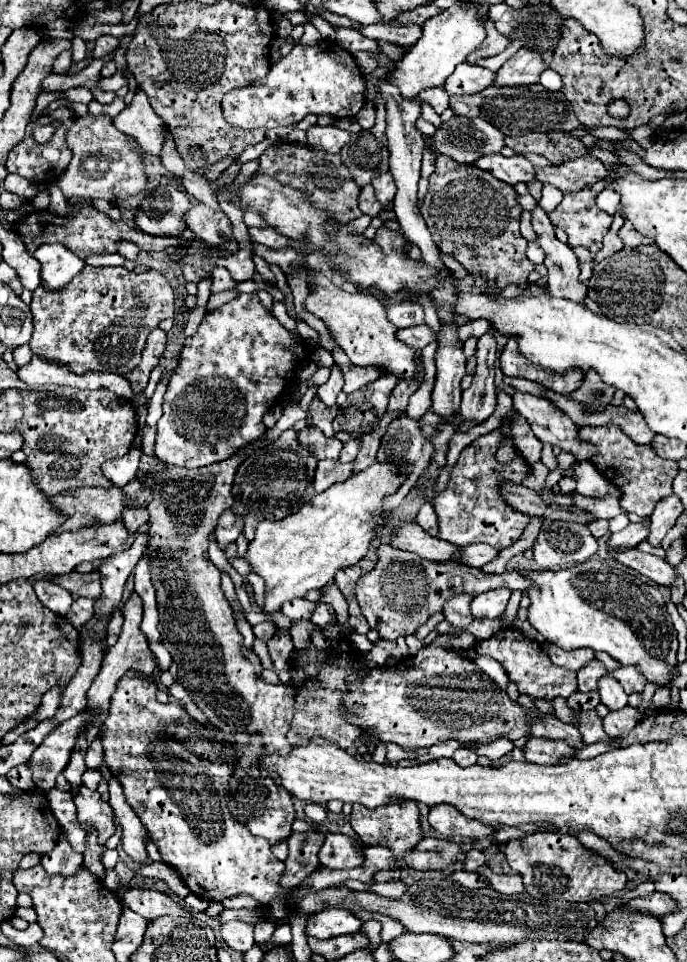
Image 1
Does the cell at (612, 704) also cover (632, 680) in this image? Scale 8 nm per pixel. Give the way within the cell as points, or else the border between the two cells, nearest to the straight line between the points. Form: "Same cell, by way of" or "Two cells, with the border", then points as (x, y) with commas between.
Two cells, with the border (609, 673), (616, 681), (618, 681), (618, 683), (624, 688), (624, 691), (629, 695)

